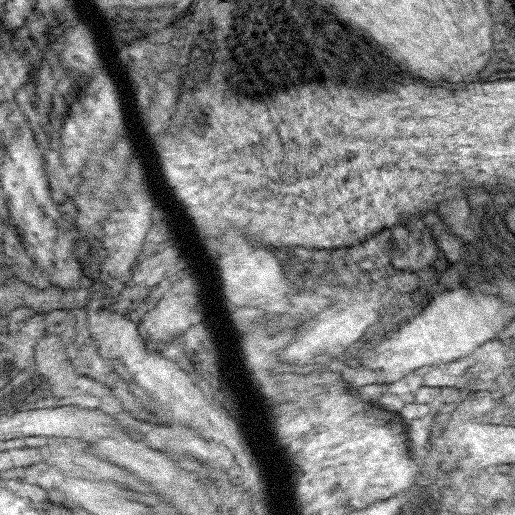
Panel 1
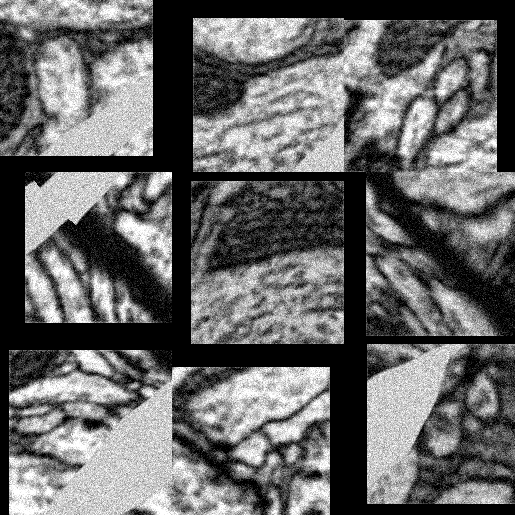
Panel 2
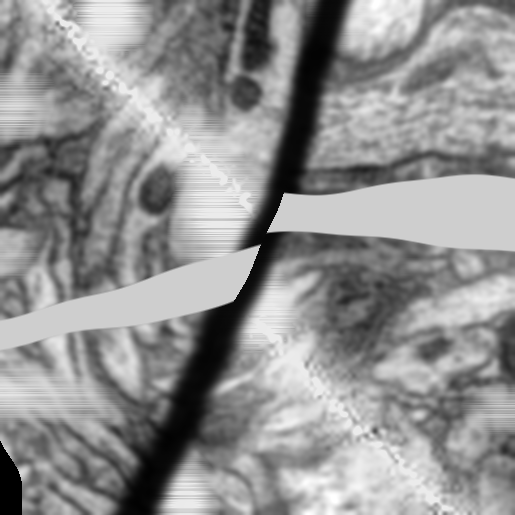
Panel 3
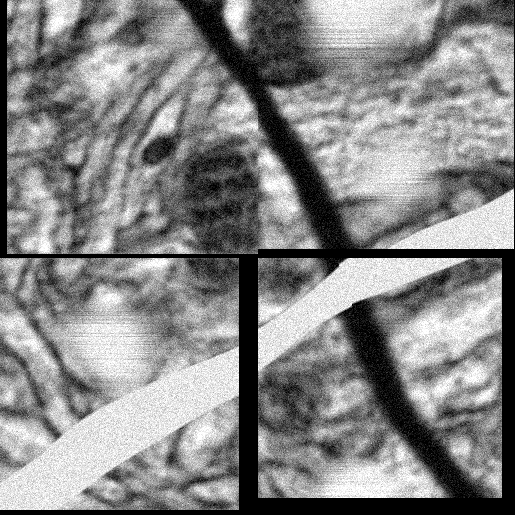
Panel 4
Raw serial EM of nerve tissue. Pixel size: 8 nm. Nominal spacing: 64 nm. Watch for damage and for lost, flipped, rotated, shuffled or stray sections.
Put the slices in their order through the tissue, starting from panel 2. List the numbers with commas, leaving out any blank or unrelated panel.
2, 1, 4, 3

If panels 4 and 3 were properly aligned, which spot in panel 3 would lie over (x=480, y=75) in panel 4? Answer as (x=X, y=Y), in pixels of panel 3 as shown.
(x=473, y=54)

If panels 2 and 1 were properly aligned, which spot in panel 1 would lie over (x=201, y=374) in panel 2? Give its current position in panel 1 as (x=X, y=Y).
(x=378, y=326)

